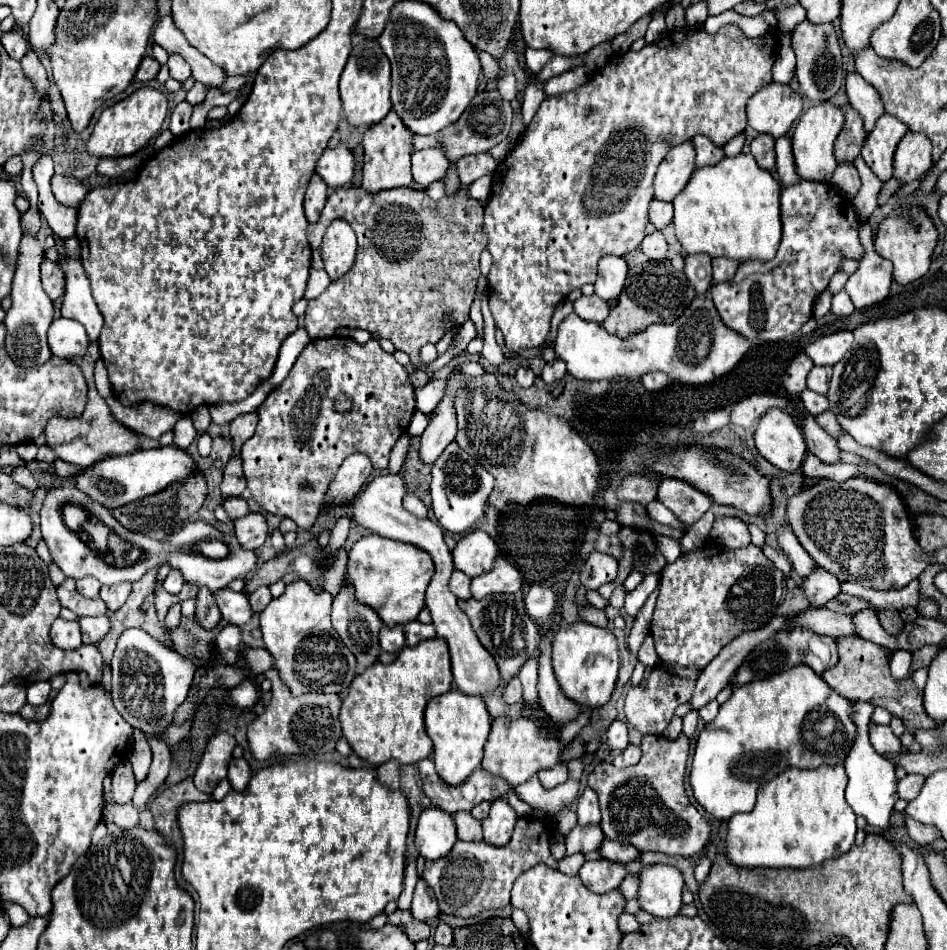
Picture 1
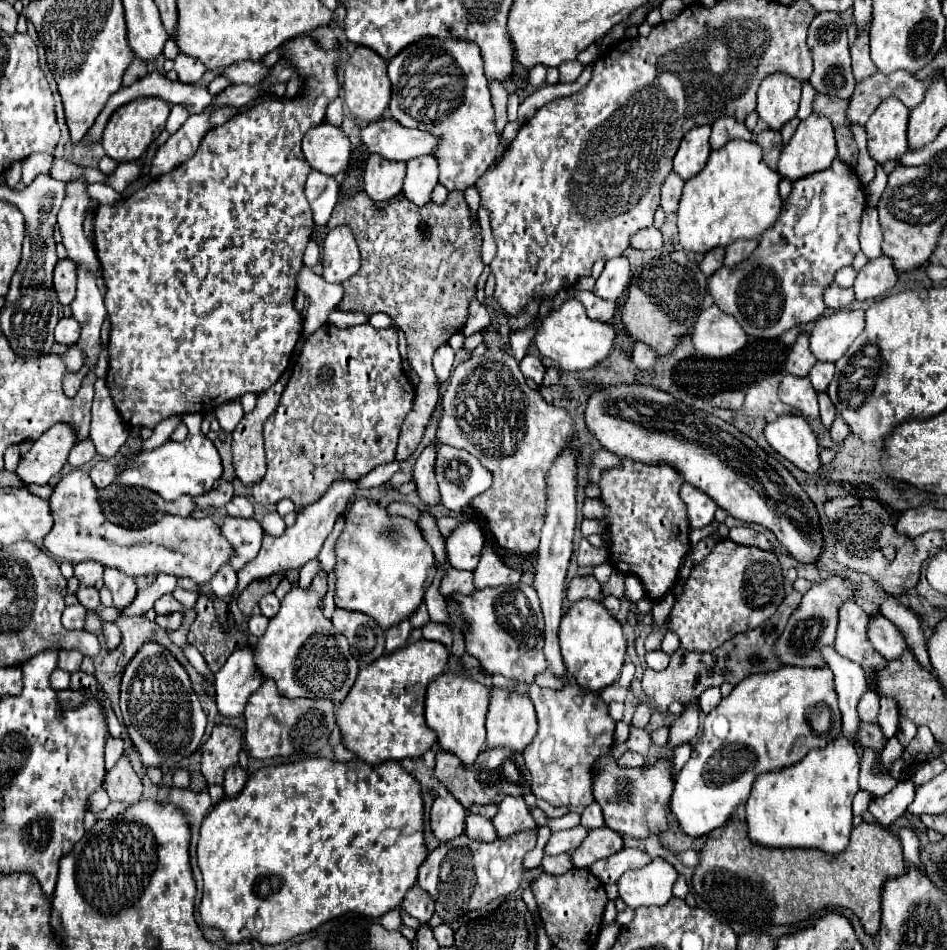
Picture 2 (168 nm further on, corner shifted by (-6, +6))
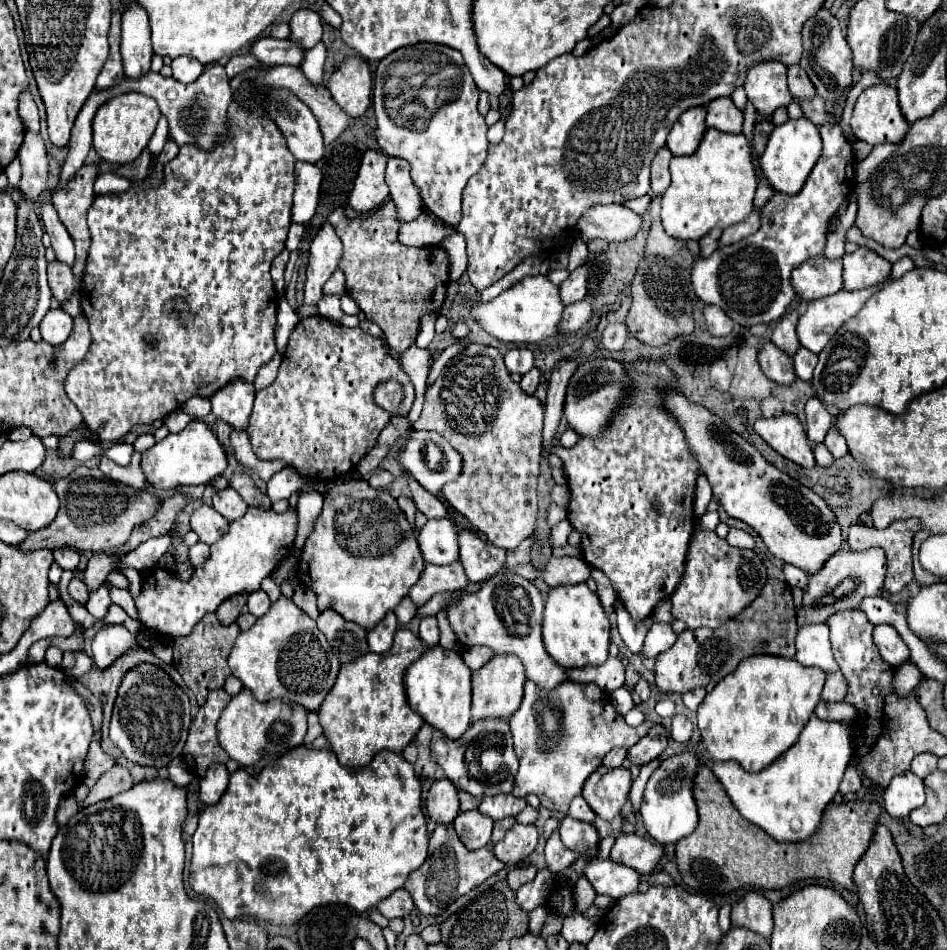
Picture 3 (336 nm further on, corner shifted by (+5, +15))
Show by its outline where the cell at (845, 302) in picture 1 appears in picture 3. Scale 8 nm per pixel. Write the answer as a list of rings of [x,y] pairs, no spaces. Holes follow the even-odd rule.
[[[823,257],[805,261],[791,273],[791,283],[805,301],[833,295],[843,287],[841,259],[829,261]]]

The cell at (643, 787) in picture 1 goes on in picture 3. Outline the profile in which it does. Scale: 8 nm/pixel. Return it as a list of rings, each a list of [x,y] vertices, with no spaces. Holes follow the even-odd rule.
[[[601,765],[591,773],[591,777],[583,785],[583,797],[589,807],[597,813],[597,817],[611,821],[621,815],[623,805],[629,801],[633,775],[629,769],[607,769]]]

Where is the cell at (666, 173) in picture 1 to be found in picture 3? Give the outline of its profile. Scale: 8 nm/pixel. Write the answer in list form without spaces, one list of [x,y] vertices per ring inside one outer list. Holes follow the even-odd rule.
[[[693,107],[681,113],[679,121],[669,131],[667,147],[675,157],[691,155],[697,151],[705,133],[705,107]]]

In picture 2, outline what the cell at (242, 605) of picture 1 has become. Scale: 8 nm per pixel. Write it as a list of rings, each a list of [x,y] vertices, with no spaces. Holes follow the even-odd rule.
[[[228,564],[220,566],[218,572],[212,576],[210,586],[216,596],[230,596],[236,586],[236,572],[232,570],[232,566],[228,566]]]

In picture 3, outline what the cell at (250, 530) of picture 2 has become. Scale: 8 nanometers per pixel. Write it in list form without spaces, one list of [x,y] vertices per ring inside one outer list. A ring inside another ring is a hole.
[[[201,505],[191,515],[191,529],[199,535],[203,543],[213,545],[215,541],[219,541],[219,537],[223,537],[223,533],[227,533],[229,521],[221,513],[217,513],[213,507]]]

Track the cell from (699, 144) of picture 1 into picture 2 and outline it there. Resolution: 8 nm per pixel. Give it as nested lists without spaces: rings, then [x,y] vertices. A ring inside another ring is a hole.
[[[722,116],[712,124],[712,138],[710,138],[712,148],[724,146],[728,140],[734,140],[734,138],[742,138],[742,140],[752,138],[752,132],[744,126],[744,120]]]

